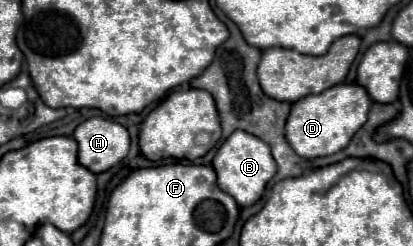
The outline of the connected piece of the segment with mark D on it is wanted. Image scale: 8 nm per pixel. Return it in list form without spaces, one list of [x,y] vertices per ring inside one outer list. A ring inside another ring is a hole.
[[[338,84],[324,90],[322,94],[310,94],[292,104],[286,122],[286,140],[292,150],[302,158],[336,154],[338,150],[348,146],[358,128],[364,126],[370,104],[372,100],[368,98],[368,92],[358,84]]]

